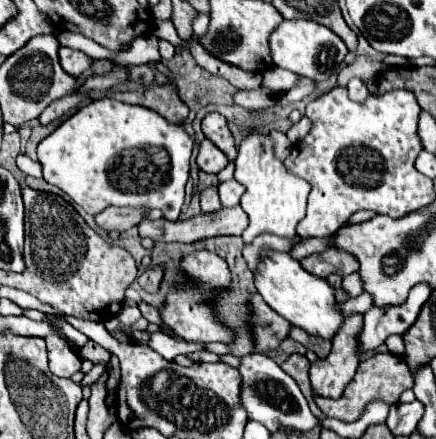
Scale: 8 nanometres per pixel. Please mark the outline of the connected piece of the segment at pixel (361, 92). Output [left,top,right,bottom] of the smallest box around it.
[346,78,368,100]

